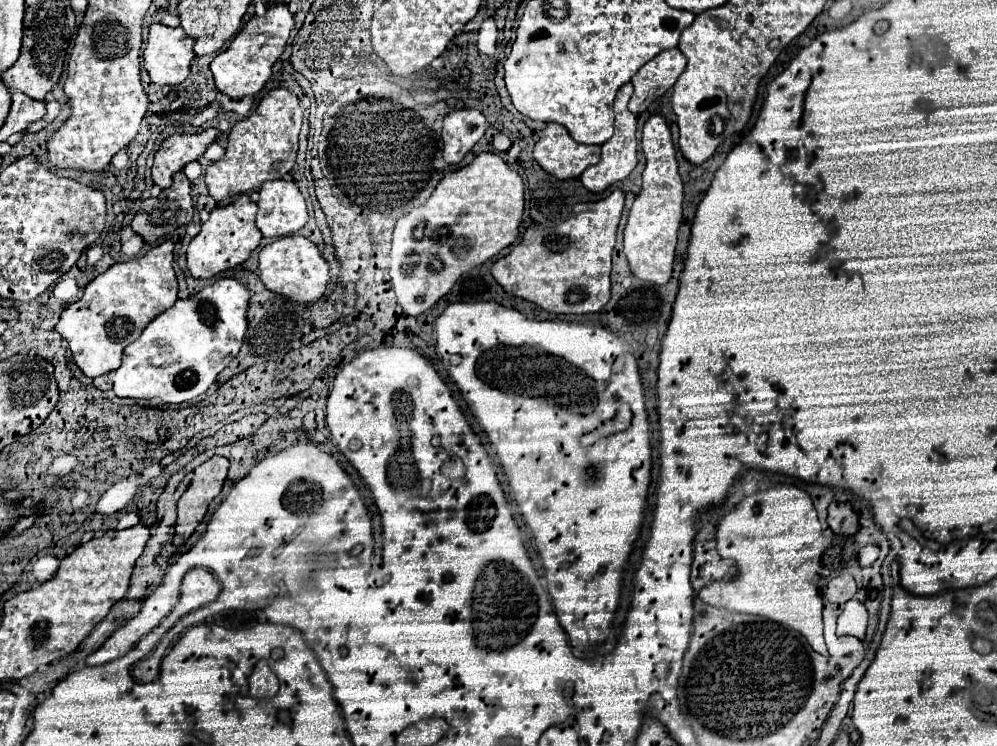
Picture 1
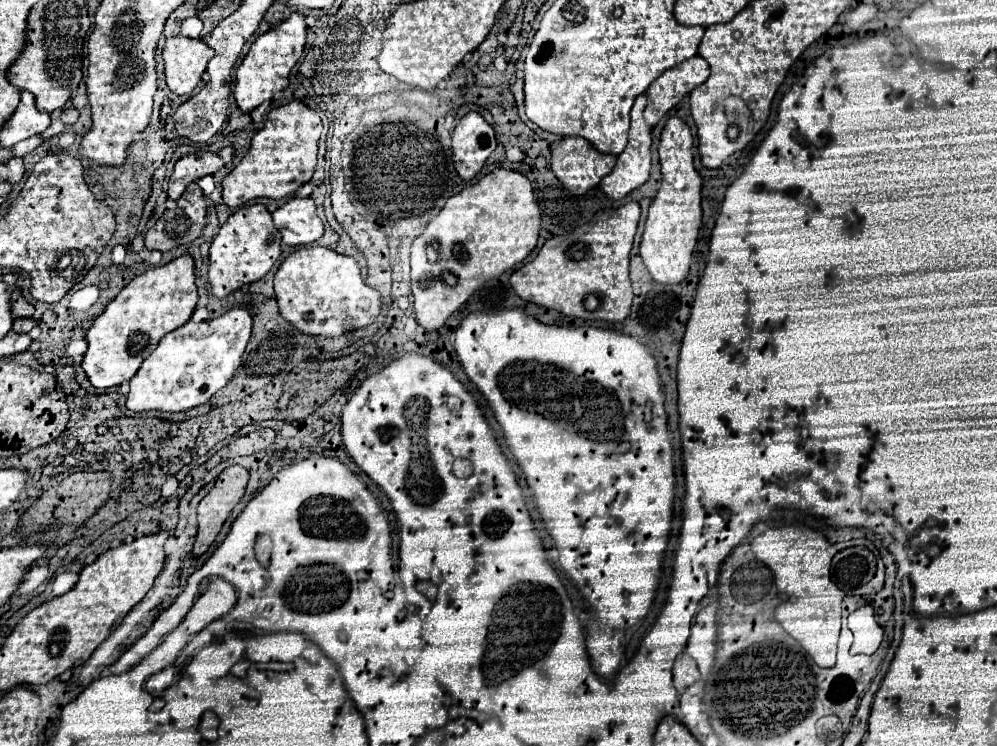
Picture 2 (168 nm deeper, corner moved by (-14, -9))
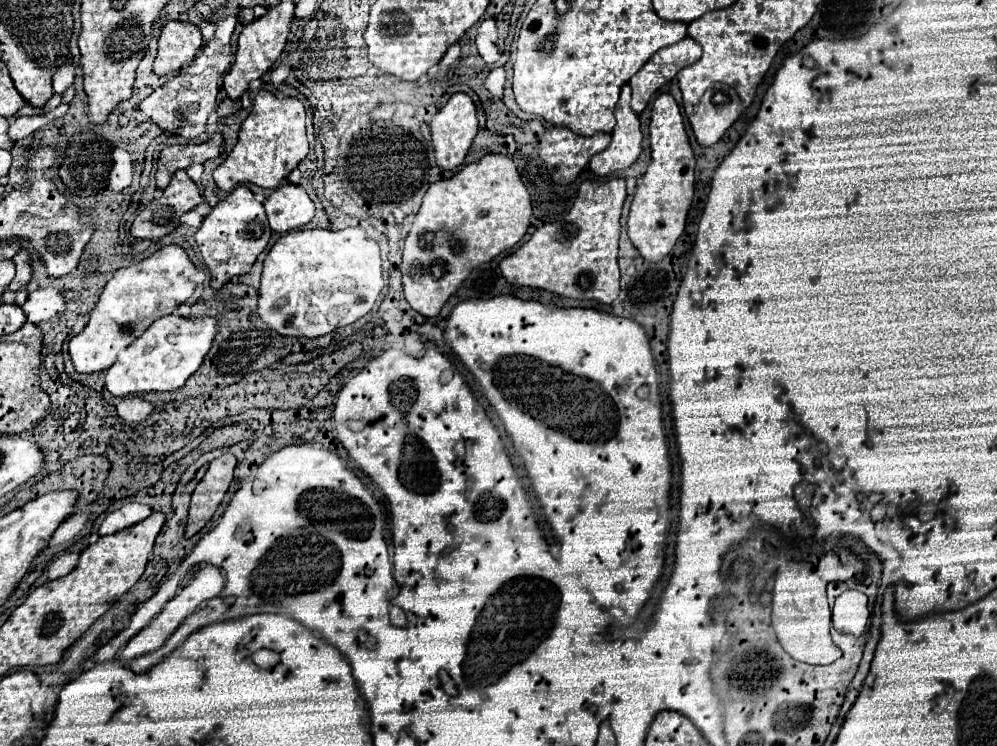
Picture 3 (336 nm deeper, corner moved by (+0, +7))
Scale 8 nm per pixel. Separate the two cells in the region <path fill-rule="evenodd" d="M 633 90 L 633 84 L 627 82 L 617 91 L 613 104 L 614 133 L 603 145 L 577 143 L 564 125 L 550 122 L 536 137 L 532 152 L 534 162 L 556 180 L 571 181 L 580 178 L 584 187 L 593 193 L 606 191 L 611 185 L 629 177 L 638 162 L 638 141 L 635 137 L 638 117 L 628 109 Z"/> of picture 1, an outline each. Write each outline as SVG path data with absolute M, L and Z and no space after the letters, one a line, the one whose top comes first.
M627 82L617 91L613 104L615 114L614 133L611 139L608 139L603 145L600 145L600 161L598 161L596 165L590 165L588 169L585 169L585 172L580 175L581 183L587 190L593 193L606 191L611 185L613 186L617 184L617 182L622 181L622 179L626 179L637 166L638 141L636 140L635 133L637 133L638 117L628 109L628 103L632 97L633 90L633 84Z
M550 122L536 137L534 162L556 180L571 181L601 159L599 145L577 143L564 125Z

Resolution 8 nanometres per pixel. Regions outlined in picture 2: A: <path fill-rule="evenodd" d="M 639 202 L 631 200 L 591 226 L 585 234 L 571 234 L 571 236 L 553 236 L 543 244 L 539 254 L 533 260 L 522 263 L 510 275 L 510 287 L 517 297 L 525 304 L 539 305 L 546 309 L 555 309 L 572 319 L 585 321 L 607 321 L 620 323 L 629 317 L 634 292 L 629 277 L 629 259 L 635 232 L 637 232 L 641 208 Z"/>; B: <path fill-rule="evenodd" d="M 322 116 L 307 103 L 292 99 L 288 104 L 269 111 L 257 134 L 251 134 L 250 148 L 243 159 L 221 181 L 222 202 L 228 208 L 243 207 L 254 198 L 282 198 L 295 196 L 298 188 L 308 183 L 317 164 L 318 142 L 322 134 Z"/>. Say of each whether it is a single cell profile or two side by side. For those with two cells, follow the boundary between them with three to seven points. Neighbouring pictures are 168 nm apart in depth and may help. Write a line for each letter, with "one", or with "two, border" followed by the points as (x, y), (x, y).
A: one
B: one

